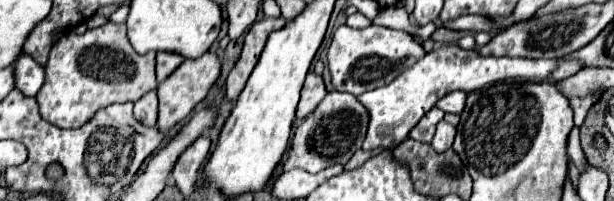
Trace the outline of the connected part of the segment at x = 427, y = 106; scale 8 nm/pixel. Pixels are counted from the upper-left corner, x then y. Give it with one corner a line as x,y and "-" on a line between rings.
455,44
441,46
425,54
411,68
403,70
393,82
357,96
357,100
369,112
369,128
367,128
367,138
363,142
363,150
373,150
379,146
391,148
393,144
403,142
409,136
411,128
423,118
423,114
427,114
437,104
439,98
443,98
453,90
463,90
469,94
505,78
525,78
539,82
551,78
555,66
557,60
515,60
515,58
495,58
495,56
479,58
475,50
461,50

